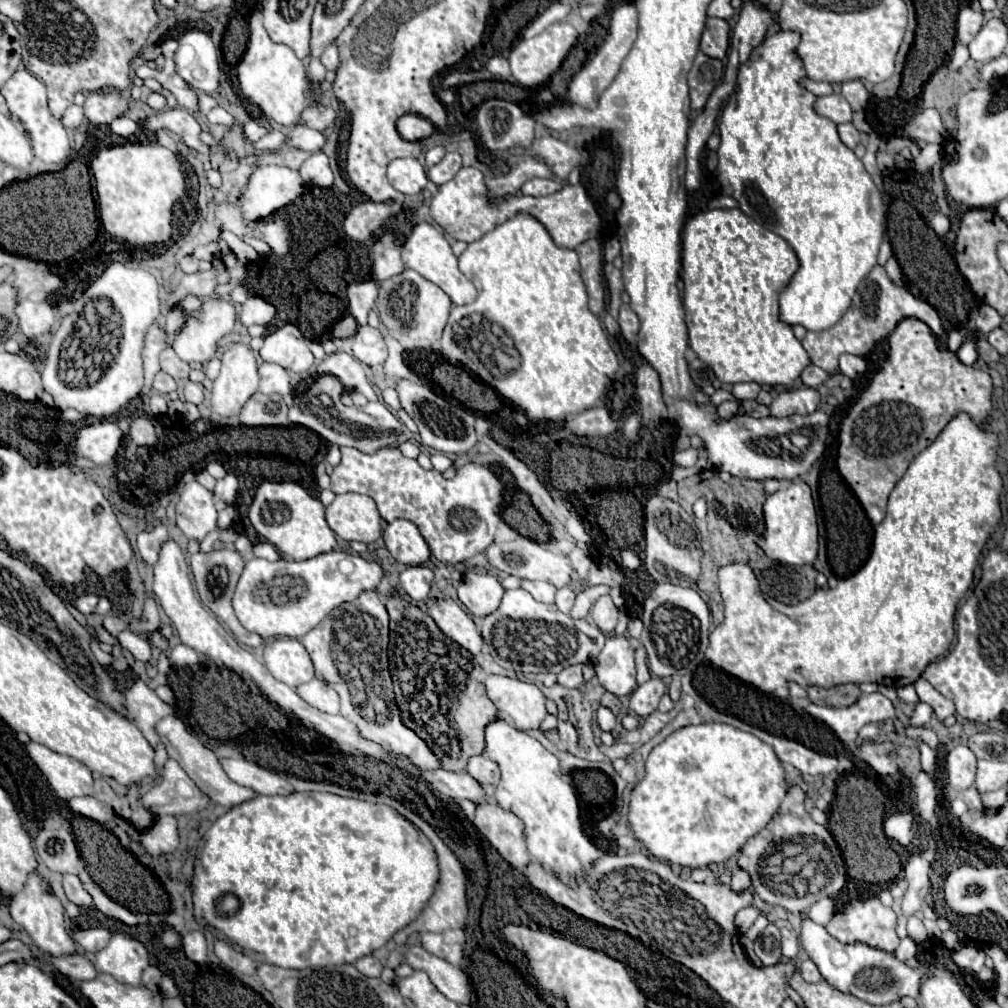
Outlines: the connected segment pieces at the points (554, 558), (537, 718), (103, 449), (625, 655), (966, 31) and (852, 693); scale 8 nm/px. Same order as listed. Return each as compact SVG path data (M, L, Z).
M517 537L517 539L507 541L507 543L491 543L485 549L485 557L493 569L499 569L503 573L515 573L517 571L517 577L521 577L521 579L541 579L541 581L547 581L555 587L563 587L563 585L571 583L569 559L543 549L539 543L535 543L527 537Z
M491 675L485 681L485 689L493 705L523 731L539 729L547 717L545 695L531 683Z
M99 421L95 425L83 427L75 437L75 451L99 465L115 463L119 449L123 445L123 431L113 421Z
M609 635L593 667L599 683L609 693L625 697L637 689L635 649L627 637Z
M970 6L961 8L957 15L957 40L961 43L969 43L979 33L983 23L985 17L981 11L975 11Z
M855 683L835 687L805 687L805 689L807 697L815 705L827 705L827 707L849 707L861 697L861 689Z

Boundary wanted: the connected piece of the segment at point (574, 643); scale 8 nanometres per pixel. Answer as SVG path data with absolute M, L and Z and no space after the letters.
M507 589L505 595L503 595L503 601L499 605L499 609L487 617L481 619L481 635L485 639L485 645L487 645L487 651L497 659L507 659L511 661L513 665L515 663L521 663L521 665L537 665L543 673L559 673L561 669L565 669L567 665L575 665L575 663L589 663L591 657L597 657L597 651L595 649L595 643L585 635L581 633L577 627L575 627L575 621L561 613L557 609L557 605L543 605L539 601L535 601L531 597L531 593L527 593L525 589Z

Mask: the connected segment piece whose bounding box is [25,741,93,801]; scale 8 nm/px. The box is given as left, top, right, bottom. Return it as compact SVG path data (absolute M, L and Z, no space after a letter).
M33 741L25 749L61 799L69 801L79 795L93 795L93 775L83 763Z

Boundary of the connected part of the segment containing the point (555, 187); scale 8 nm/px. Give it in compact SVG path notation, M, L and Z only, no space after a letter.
M531 179L521 187L523 195L533 195L533 197L541 197L541 195L549 195L561 189L561 183L553 181L553 179Z

